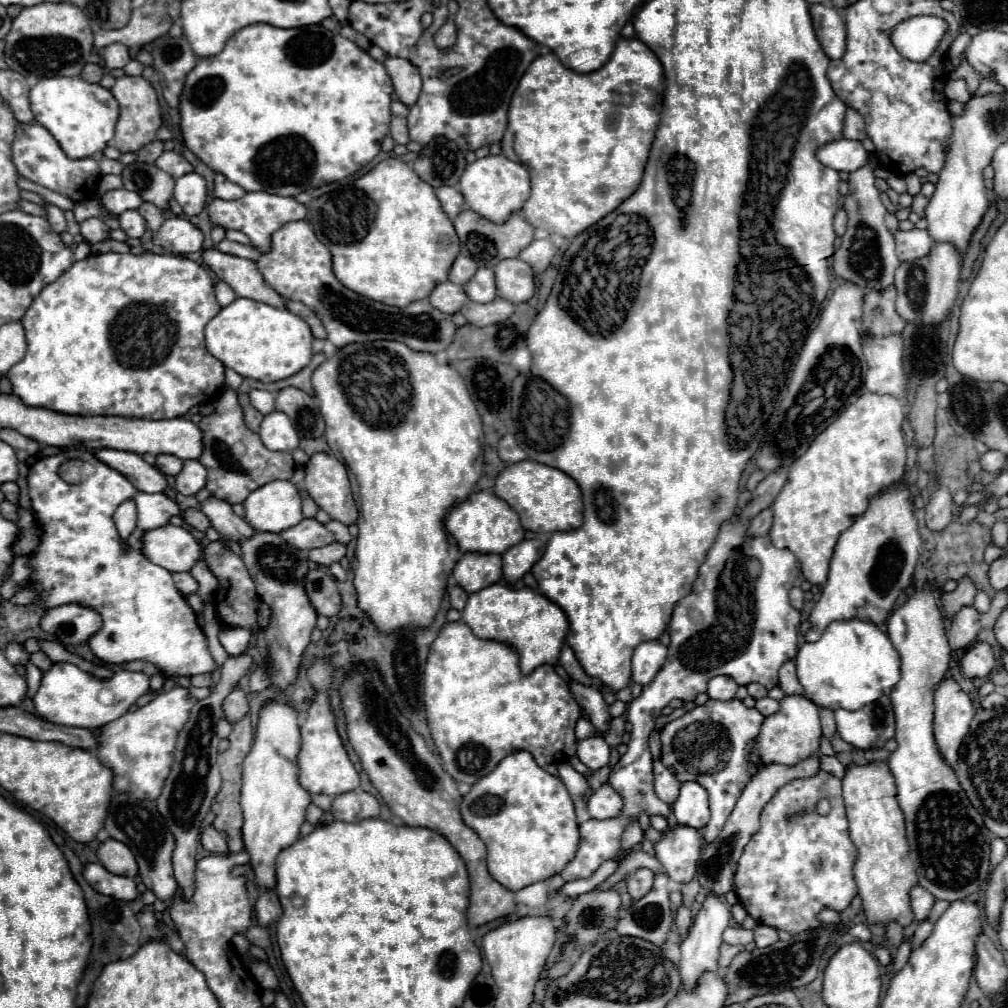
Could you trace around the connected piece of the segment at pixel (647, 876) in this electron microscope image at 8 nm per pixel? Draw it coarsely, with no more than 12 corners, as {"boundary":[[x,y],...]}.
{"boundary":[[637,869],[627,877],[627,891],[641,899],[653,885],[655,873]]}

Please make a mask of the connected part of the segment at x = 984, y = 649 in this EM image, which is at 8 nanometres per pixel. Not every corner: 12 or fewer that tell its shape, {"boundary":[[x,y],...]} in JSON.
{"boundary":[[977,641],[961,659],[969,679],[987,677],[997,665],[989,643]]}

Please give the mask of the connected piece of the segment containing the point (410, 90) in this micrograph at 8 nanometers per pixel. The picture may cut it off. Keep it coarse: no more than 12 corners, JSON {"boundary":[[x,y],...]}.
{"boundary":[[387,57],[385,69],[397,97],[413,107],[421,75],[407,59]]}

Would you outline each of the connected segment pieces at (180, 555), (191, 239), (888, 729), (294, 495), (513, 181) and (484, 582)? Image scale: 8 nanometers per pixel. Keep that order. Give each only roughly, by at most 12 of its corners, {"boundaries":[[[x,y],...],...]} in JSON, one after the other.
{"boundaries":[[[185,527],[145,533],[143,553],[171,573],[191,571],[203,547]],[[169,217],[153,243],[173,255],[201,251],[203,233]],[[885,695],[857,711],[837,709],[841,739],[879,749],[895,737]],[[271,481],[243,503],[259,533],[281,533],[303,519],[291,481]],[[505,155],[467,165],[471,211],[505,223],[529,197],[529,173]],[[465,553],[453,579],[467,595],[501,581],[501,555]]]}

